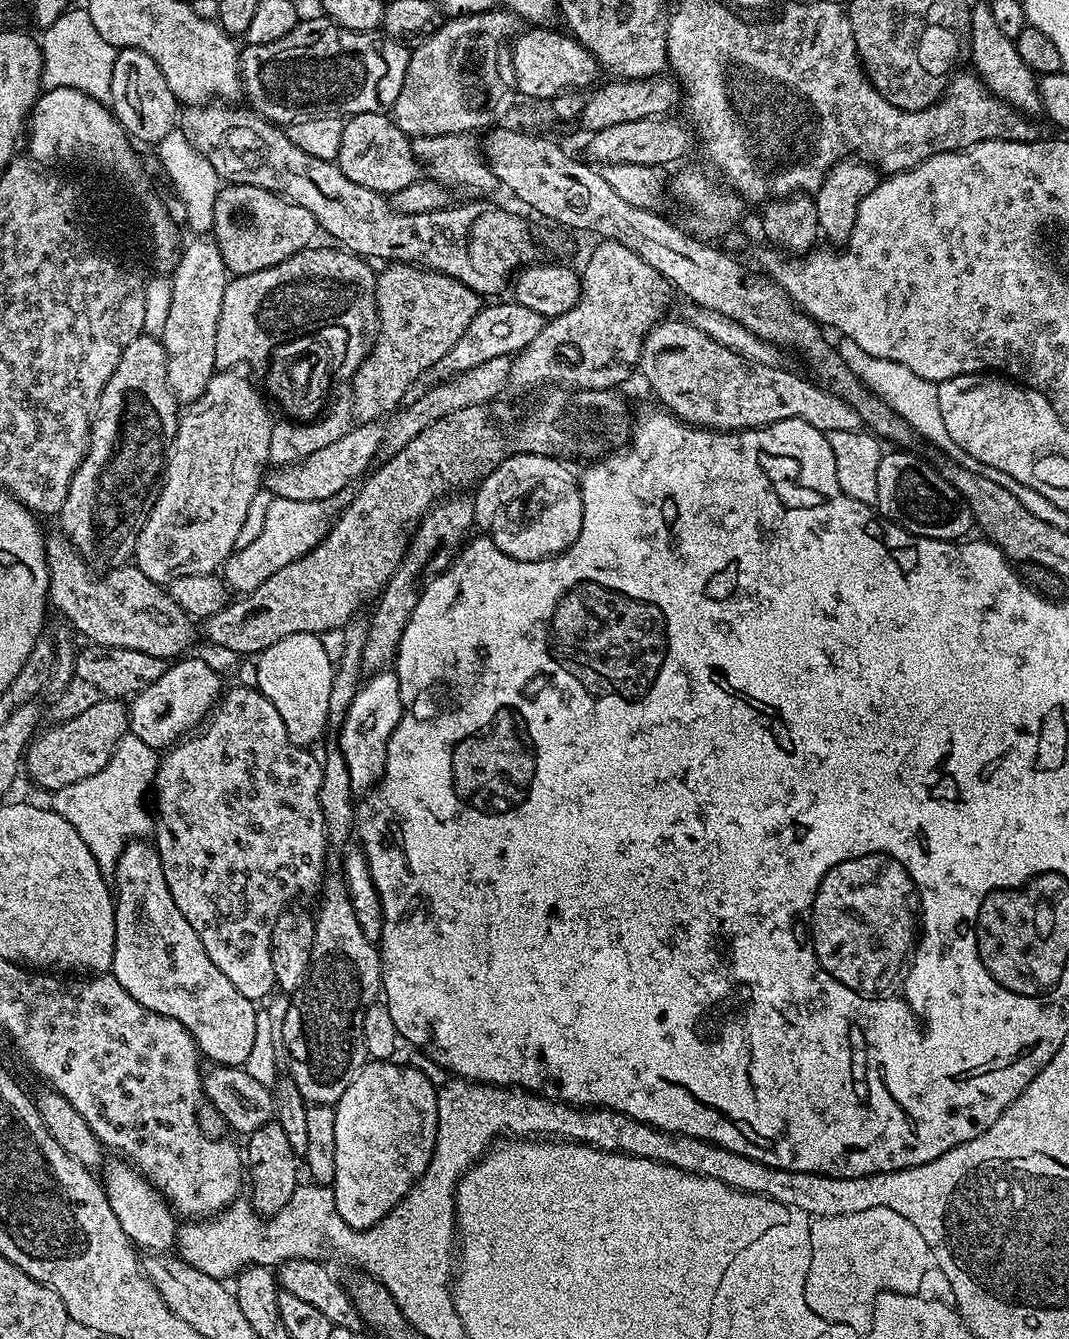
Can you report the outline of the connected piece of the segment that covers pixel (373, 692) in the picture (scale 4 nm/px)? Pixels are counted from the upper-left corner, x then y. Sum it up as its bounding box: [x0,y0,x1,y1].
[338,670,404,766]

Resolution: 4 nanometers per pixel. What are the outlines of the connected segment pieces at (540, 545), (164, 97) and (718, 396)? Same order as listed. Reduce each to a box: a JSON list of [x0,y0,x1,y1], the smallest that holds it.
[[493,462,584,561],[107,48,178,146],[641,318,864,433]]

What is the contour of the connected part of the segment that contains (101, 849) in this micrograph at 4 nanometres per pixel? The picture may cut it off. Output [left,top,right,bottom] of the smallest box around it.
[51,734,160,874]

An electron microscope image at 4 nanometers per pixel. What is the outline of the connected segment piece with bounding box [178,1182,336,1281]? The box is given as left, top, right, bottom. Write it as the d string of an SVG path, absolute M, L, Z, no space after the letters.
M304 1183L294 1190L290 1207L283 1208L275 1218L267 1220L257 1216L251 1203L233 1202L211 1218L185 1223L188 1225L185 1228L183 1225L178 1232L179 1259L194 1266L194 1270L223 1281L252 1264L280 1266L296 1257L319 1257L319 1252L328 1244L322 1235L322 1201L332 1210L336 1207L336 1199L329 1185Z

